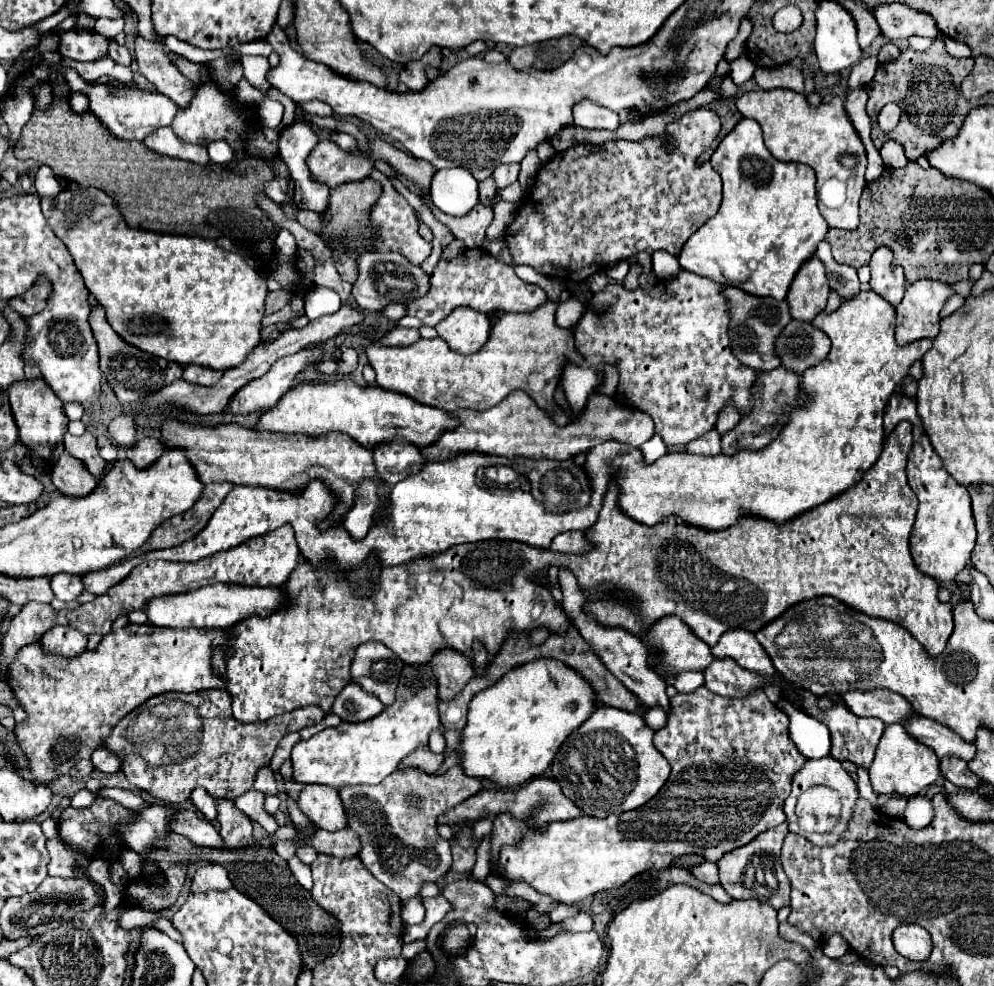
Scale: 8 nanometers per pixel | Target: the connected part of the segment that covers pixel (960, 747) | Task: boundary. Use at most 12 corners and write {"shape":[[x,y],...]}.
{"shape":[[918,716],[906,730],[938,758],[970,762],[976,756],[948,726]]}

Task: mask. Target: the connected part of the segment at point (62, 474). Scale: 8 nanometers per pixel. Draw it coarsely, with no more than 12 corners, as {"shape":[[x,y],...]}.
{"shape":[[64,452],[52,482],[66,496],[86,496],[96,478],[82,460]]}

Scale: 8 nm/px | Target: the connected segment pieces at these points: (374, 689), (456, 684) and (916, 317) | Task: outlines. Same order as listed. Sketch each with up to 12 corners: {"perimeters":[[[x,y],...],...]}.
{"perimeters":[[[384,644],[354,650],[352,682],[384,706],[394,702],[404,662]],[[458,652],[430,660],[440,698],[454,700],[474,678],[474,666]],[[906,284],[896,306],[896,340],[936,338],[952,288]]]}

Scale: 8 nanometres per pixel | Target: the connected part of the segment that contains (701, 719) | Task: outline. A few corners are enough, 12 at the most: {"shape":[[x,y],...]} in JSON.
{"shape":[[762,688],[670,698],[630,812],[526,830],[494,870],[576,904],[786,820],[806,764]]}

